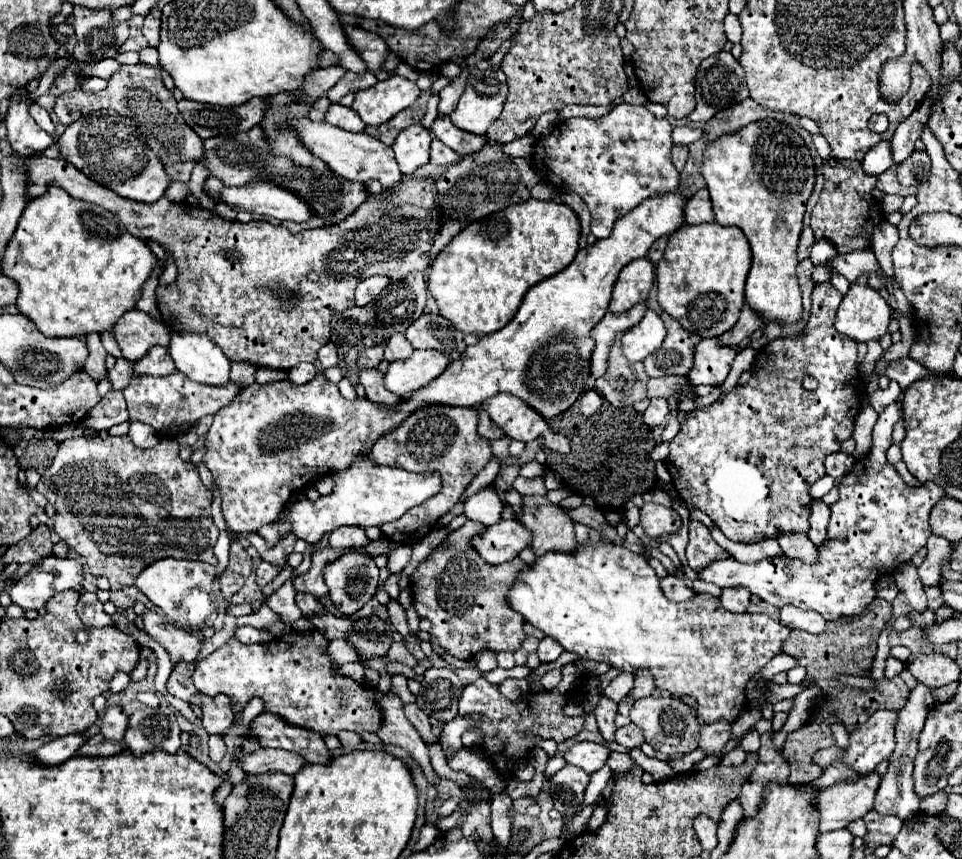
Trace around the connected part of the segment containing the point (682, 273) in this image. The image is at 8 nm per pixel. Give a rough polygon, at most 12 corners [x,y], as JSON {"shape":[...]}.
{"shape":[[717,222],[685,224],[657,264],[657,300],[717,338],[739,320],[751,250]]}

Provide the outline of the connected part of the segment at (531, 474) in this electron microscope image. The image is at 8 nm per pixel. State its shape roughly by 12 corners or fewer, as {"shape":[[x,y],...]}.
{"shape":[[529,462],[521,466],[521,476],[535,478],[543,474],[543,464]]}

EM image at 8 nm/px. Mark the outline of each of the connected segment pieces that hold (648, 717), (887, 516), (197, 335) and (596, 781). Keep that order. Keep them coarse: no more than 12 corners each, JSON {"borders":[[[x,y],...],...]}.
{"borders":[[[641,698],[631,722],[657,752],[699,746],[699,720],[673,698]],[[897,402],[839,484],[817,562],[715,562],[699,578],[825,620],[861,614],[925,546],[943,488],[885,452]],[[171,332],[169,356],[187,378],[223,386],[229,358],[203,332]],[[609,766],[591,774],[587,788],[587,802],[595,804],[599,794],[611,780]]]}

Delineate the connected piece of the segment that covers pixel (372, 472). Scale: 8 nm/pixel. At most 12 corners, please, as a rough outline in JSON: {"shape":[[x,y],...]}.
{"shape":[[375,466],[335,490],[287,504],[257,534],[267,548],[293,532],[307,544],[341,526],[379,526],[441,490],[437,474]]}

